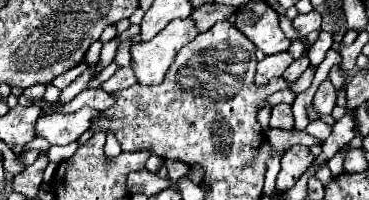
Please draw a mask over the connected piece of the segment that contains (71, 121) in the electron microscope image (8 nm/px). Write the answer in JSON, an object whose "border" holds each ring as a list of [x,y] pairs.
{"border":[[[77,110],[73,114],[45,114],[35,122],[35,136],[45,138],[49,144],[71,144],[97,118],[97,110]]]}

